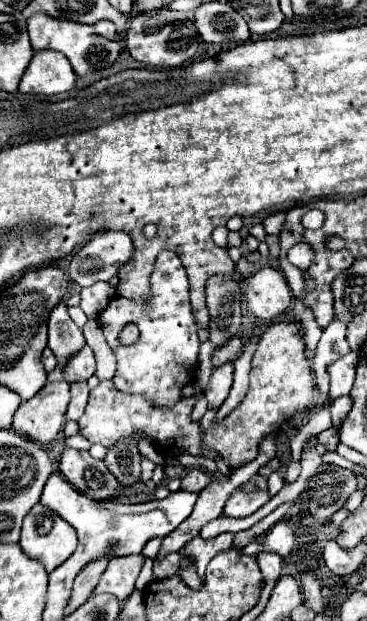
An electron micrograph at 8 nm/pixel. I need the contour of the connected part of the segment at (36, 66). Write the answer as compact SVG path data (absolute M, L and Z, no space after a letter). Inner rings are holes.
M54 50L34 52L34 58L20 80L20 92L32 94L60 94L72 90L76 84L76 74L64 58L64 54Z

